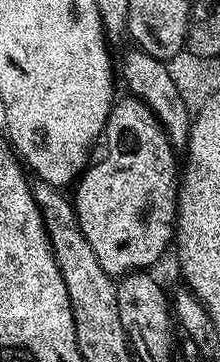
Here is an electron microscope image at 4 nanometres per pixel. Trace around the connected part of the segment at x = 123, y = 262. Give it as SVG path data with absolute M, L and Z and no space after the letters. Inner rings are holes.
M130 99L122 103L114 104L109 111L109 120L105 122L103 130L104 140L109 140L109 150L105 153L105 158L102 161L94 160L92 164L86 168L76 182L75 188L71 193L71 202L74 211L77 213L78 227L83 231L83 235L87 239L87 243L91 243L91 251L95 251L95 255L99 259L99 263L103 267L103 271L107 271L110 275L128 275L134 271L145 271L153 265L165 253L165 248L171 245L175 237L175 226L177 223L177 215L179 206L177 203L177 195L179 192L179 175L177 177L177 161L173 158L175 146L169 139L168 134L162 129L160 122L153 116L152 110L145 105L145 102L140 99Z

